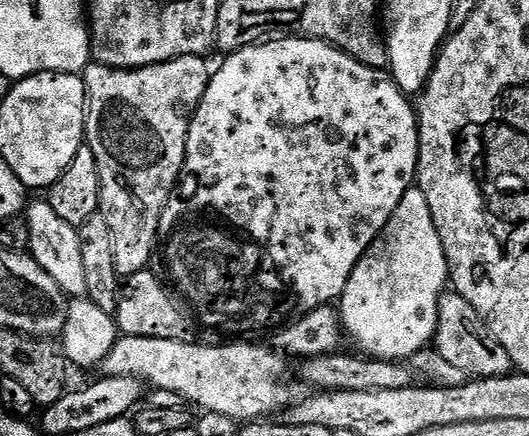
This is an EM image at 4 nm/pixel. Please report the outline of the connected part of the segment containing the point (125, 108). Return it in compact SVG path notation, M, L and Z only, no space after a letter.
M184 55L181 59L171 59L169 63L122 71L92 61L82 73L88 94L84 137L100 170L102 206L98 215L101 220L104 218L110 247L151 247L157 250L156 234L160 231L160 214L181 182L192 114L208 88L210 67L204 62L199 55Z

